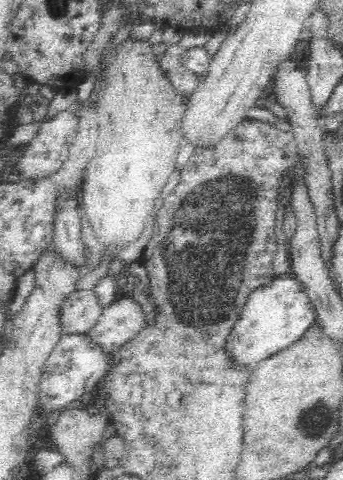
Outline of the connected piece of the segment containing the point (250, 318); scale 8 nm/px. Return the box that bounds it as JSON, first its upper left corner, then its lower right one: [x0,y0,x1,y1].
[228,272,320,362]

